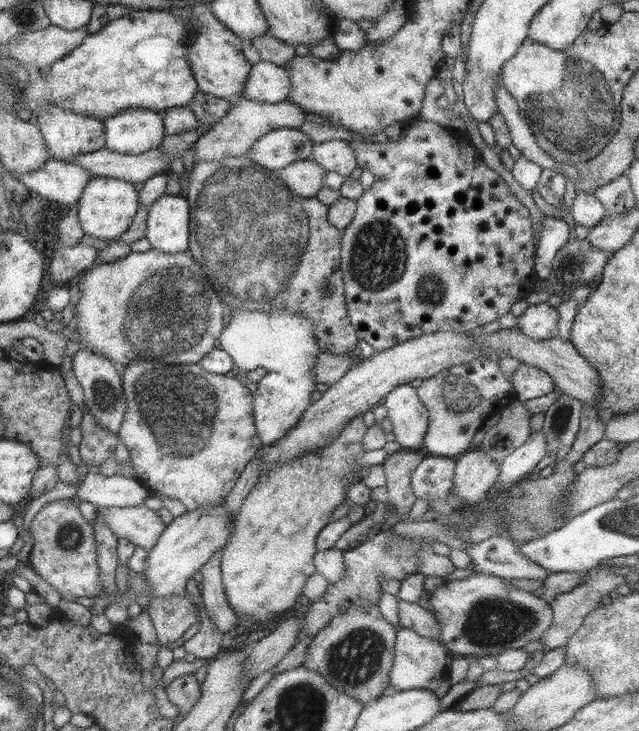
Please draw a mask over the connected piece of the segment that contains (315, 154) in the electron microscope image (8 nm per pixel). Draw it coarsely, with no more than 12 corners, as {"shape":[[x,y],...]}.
{"shape":[[348,142],[314,144],[310,159],[348,178],[357,167]]}

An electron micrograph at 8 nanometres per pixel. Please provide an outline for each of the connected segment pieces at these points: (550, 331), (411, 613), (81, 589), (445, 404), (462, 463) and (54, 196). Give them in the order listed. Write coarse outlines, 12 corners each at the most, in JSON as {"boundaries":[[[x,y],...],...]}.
{"boundaries":[[[529,304],[515,328],[530,339],[559,334],[557,308]],[[398,599],[403,627],[440,641],[440,624],[417,603]],[[71,499],[30,525],[30,566],[62,600],[102,591],[93,526]],[[499,359],[422,380],[422,451],[456,456],[518,400]],[[474,447],[456,461],[452,489],[483,503],[501,463]],[[50,159],[16,180],[65,209],[77,206],[94,175]]]}

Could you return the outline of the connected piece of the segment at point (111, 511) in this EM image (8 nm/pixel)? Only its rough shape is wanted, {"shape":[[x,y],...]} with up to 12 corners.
{"shape":[[96,508],[118,538],[147,551],[166,528],[158,511]]}

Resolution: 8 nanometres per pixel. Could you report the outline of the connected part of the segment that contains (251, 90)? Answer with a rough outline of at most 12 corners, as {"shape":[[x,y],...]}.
{"shape":[[252,65],[243,97],[264,104],[288,99],[286,69]]}

